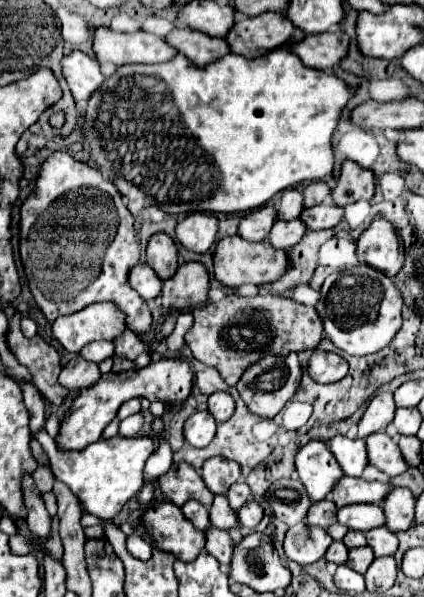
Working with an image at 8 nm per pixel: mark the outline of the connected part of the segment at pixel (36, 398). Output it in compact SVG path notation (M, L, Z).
M23 381L23 383L19 383L19 387L23 393L25 407L31 415L31 435L35 435L35 431L45 425L45 403L43 403L43 397L39 395L39 391L35 391L35 387L31 383Z

